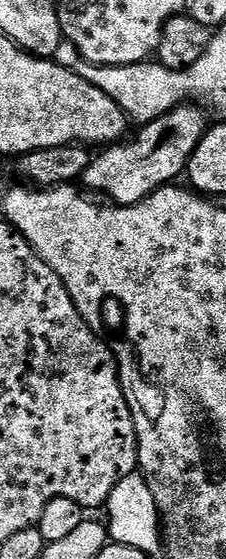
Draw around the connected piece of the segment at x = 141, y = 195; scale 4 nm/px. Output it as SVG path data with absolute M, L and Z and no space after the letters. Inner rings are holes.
M196 105L175 107L154 121L143 124L136 136L133 134L127 141L105 146L101 150L104 152L97 154L86 169L83 186L101 191L105 195L103 198L117 207L133 207L154 194L159 187L175 184L179 180L176 178L187 172L190 157L210 126L210 120L203 113Z

